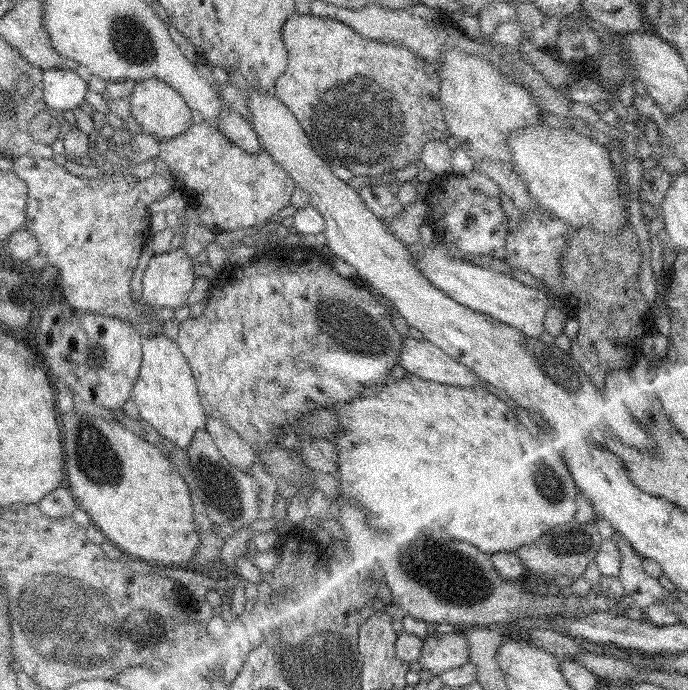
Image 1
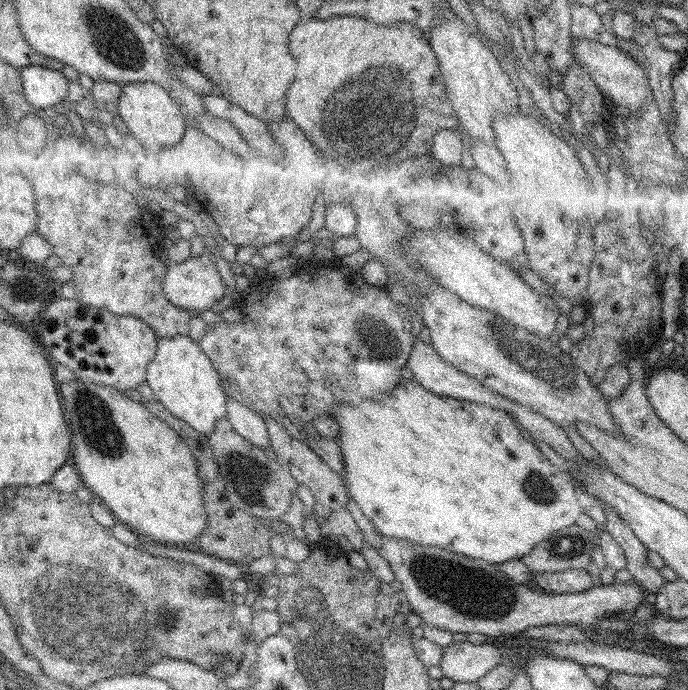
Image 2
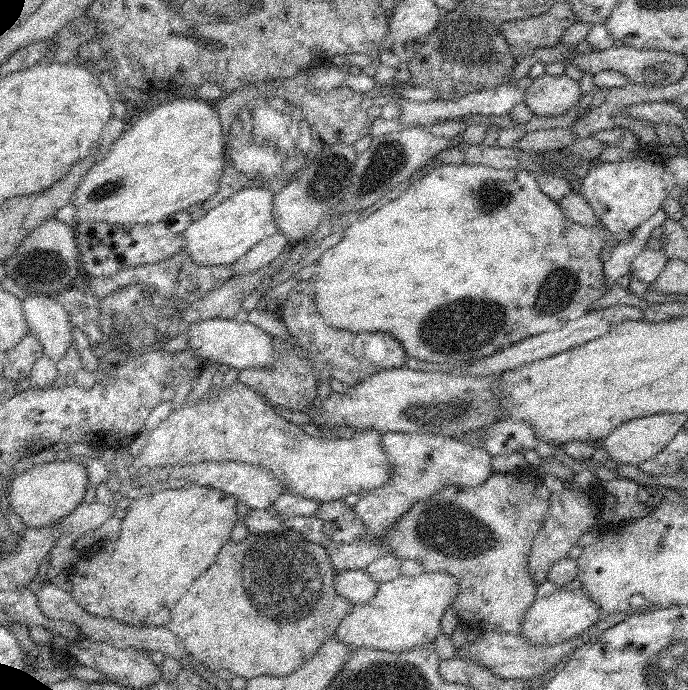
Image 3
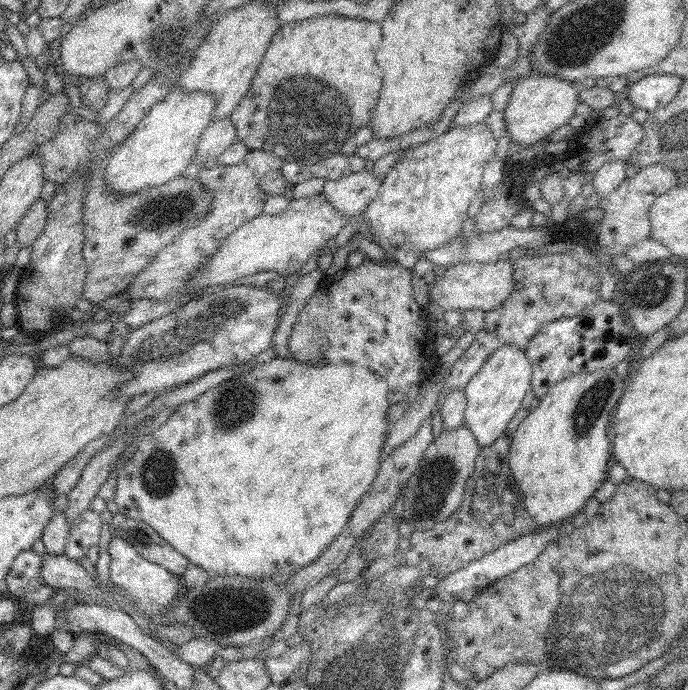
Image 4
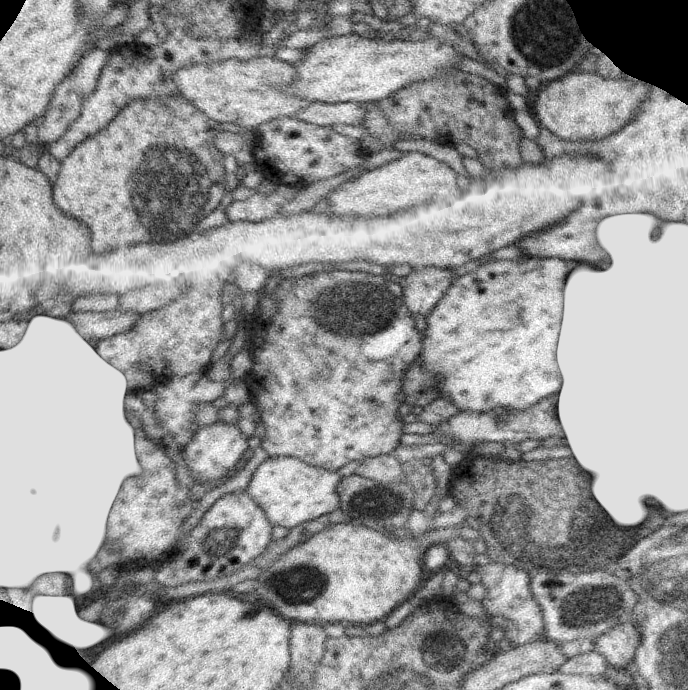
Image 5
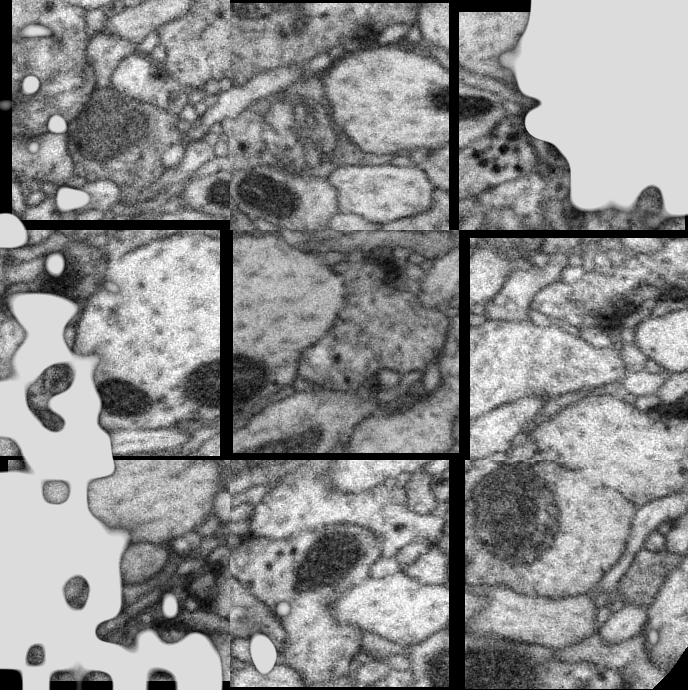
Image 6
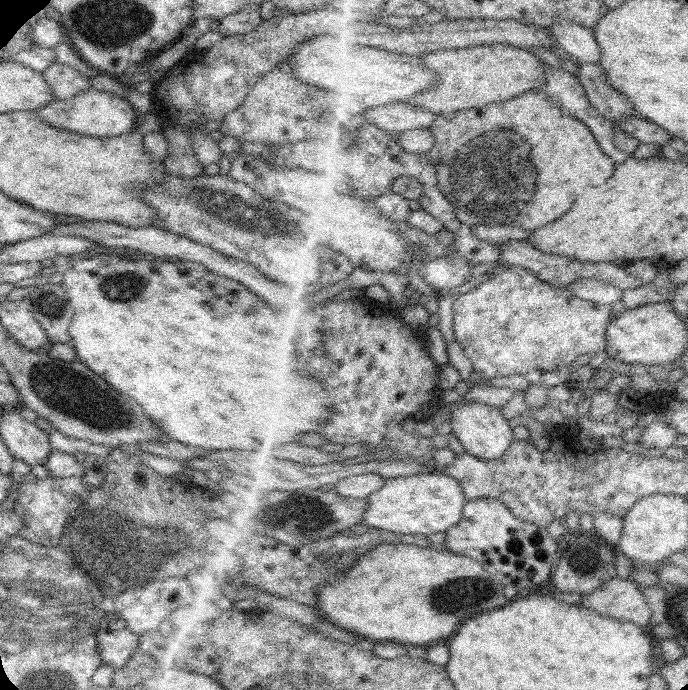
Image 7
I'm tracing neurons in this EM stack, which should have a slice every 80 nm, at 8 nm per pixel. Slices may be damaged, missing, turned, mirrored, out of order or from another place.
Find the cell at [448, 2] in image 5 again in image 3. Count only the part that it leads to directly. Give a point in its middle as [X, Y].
[549, 621]

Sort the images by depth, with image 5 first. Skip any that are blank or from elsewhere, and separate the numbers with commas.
5, 1, 2, 7, 4, 6, 3

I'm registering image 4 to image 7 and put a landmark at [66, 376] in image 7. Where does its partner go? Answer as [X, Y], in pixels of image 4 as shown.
[210, 595]

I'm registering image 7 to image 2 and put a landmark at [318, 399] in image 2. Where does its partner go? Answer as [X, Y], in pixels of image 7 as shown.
[326, 423]

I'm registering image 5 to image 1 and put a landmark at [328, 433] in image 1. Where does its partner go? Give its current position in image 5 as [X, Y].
[422, 398]

